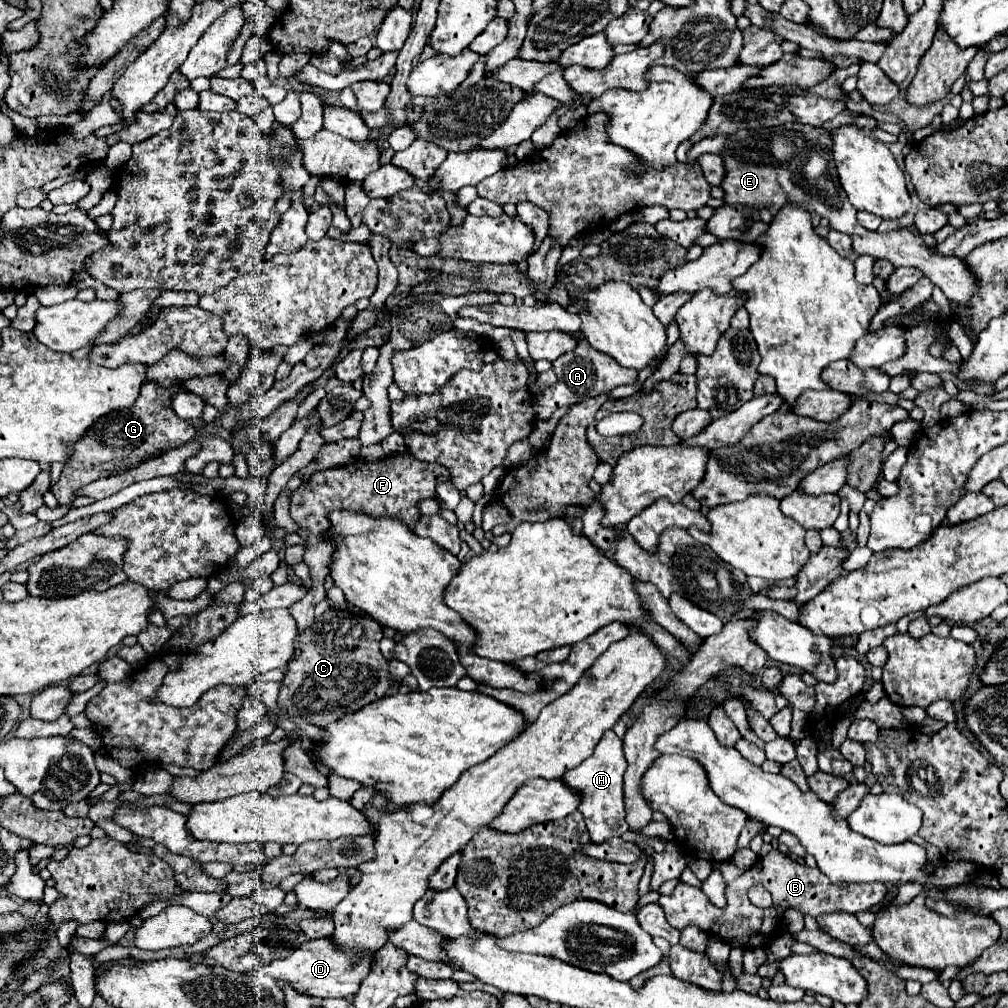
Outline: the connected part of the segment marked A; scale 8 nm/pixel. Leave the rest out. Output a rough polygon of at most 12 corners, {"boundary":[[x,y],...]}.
{"boundary":[[585,338],[553,362],[557,384],[533,402],[539,420],[633,384],[637,372]]}

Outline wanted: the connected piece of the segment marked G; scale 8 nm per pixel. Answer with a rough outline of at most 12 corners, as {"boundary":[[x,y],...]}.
{"boundary":[[143,384],[101,416],[51,492],[59,504],[113,468],[195,438],[171,394]]}

